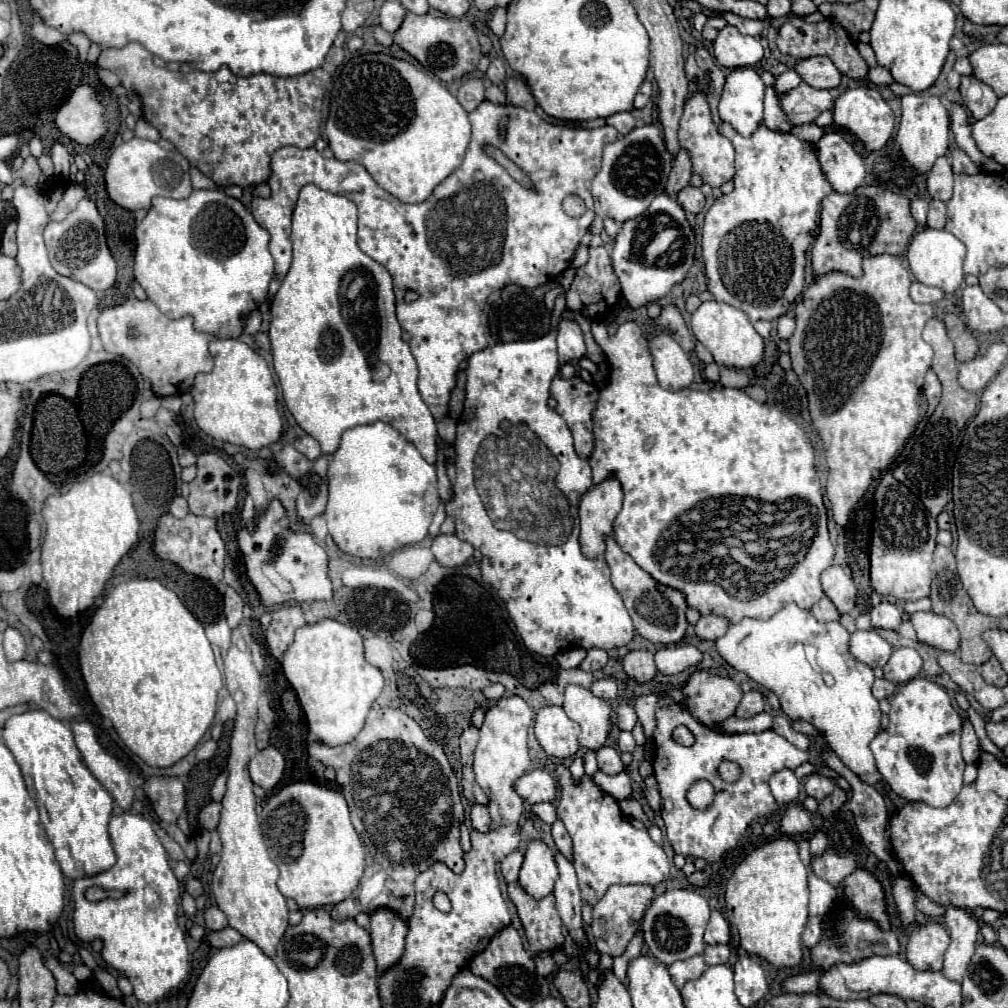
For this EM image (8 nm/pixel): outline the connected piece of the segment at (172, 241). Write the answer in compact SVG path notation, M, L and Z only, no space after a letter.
M192 191L190 197L186 199L170 199L170 197L156 197L152 199L152 209L148 211L148 215L136 225L134 229L134 237L136 237L136 257L134 257L134 277L140 283L140 287L146 291L148 299L152 299L152 303L156 303L156 307L160 307L160 311L164 311L164 315L168 315L170 319L180 319L180 317L194 317L194 327L196 331L202 333L212 333L218 337L240 337L242 335L242 317L254 309L258 309L258 305L266 299L268 295L268 283L274 277L274 259L268 251L268 241L270 235L266 229L262 229L252 213L238 201L228 197L224 191Z

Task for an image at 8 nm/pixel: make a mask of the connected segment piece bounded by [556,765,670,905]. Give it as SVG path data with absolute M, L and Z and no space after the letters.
M562 765L556 767L562 783L562 797L558 801L558 819L564 821L574 843L574 867L582 891L582 901L594 905L610 885L658 885L668 879L670 861L664 849L650 839L644 829L636 829L630 819L620 811L618 801L600 791L592 777L584 775L578 785L572 783L570 771Z

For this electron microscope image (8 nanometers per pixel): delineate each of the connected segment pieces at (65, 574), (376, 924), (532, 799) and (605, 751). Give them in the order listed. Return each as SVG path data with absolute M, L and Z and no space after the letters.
M108 473L92 475L64 495L50 495L44 503L42 517L46 523L42 571L50 605L60 617L72 619L88 611L102 595L114 567L138 541L140 521L130 493Z
M380 907L370 913L370 935L372 935L372 949L378 963L378 971L382 973L390 965L394 965L402 951L404 951L404 937L408 931L406 921L386 907Z
M536 769L536 771L524 773L516 781L516 791L530 805L532 803L554 803L558 787L556 787L556 779L548 771Z
M602 747L596 751L598 755L598 769L606 775L618 775L624 771L624 765L620 761L620 753L612 747Z

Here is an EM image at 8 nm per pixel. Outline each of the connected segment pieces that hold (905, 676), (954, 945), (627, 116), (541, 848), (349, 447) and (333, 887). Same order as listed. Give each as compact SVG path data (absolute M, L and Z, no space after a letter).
M912 647L894 649L888 663L884 665L884 677L896 685L906 683L920 675L922 671L922 657Z
M948 907L946 915L946 927L950 931L950 947L944 953L944 969L942 973L960 983L966 967L970 963L970 957L974 955L976 949L976 935L978 935L978 923L972 917L970 911L966 909L958 909L958 907Z
M614 113L614 115L610 115L610 117L606 119L606 123L612 125L612 127L616 127L620 135L626 135L626 133L634 127L636 119L632 117L632 113Z
M542 839L530 841L518 879L524 891L530 893L534 899L542 899L552 893L558 877L560 875L554 861L554 851Z
M382 421L352 427L342 435L340 447L332 455L328 467L328 481L330 495L324 511L328 531L342 551L356 557L382 559L394 549L422 541L428 535L428 525L440 505L436 489L436 467L424 461L418 449L408 443L404 435L400 435L392 425Z
M306 781L290 783L264 803L260 813L260 823L262 823L262 833L266 839L270 857L280 867L278 889L284 897L292 897L300 909L336 905L344 901L358 887L360 877L366 869L366 853L356 829L350 823L348 805L340 791L326 789L322 785L306 783Z

